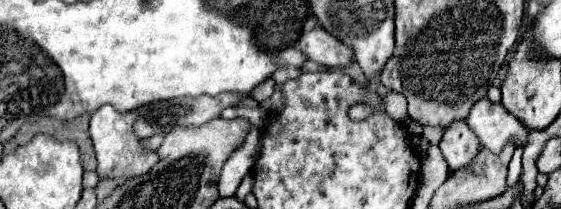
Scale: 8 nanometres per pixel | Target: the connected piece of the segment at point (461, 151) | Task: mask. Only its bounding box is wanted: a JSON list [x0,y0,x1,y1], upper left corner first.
[440,121,478,171]

